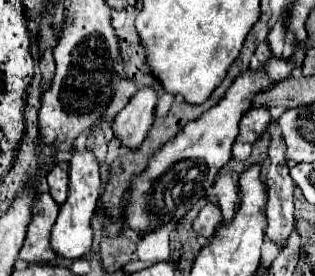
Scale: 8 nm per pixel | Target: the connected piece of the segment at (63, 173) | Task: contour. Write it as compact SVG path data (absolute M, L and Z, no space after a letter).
M60 161L56 163L48 173L46 173L46 181L50 187L50 195L52 199L62 205L66 201L68 195L68 163Z

